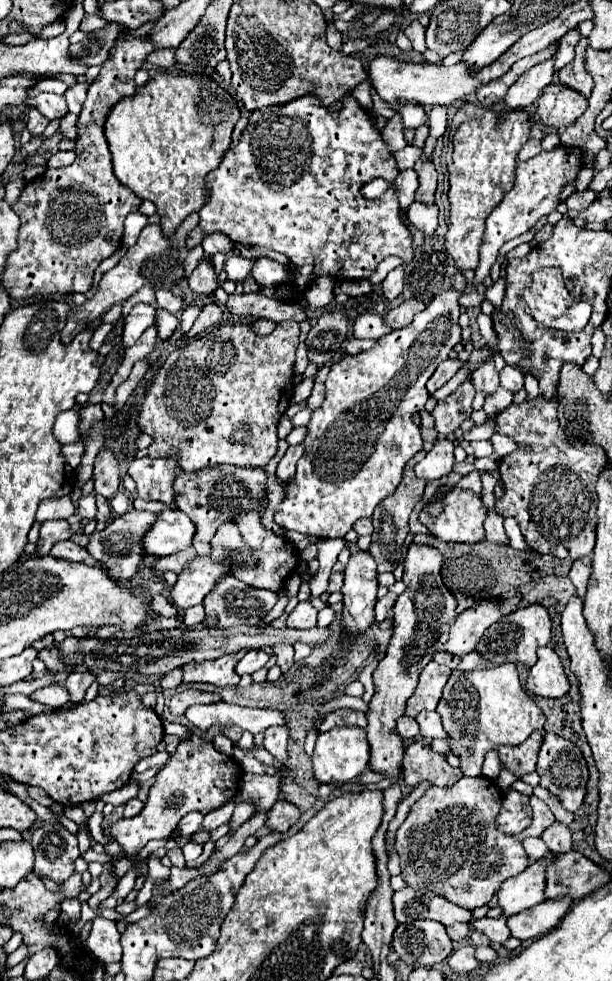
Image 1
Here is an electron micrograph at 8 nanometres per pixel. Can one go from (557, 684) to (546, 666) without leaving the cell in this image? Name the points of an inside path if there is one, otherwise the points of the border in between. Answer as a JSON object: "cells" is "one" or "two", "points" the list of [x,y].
{"cells":"one","points":[[552,675]]}

